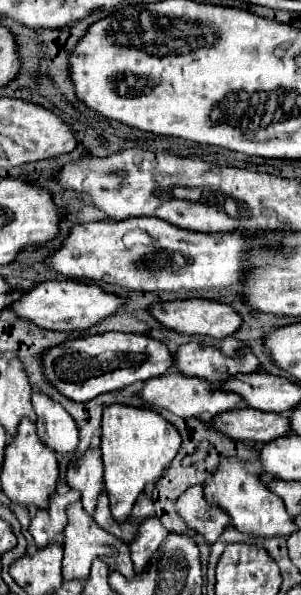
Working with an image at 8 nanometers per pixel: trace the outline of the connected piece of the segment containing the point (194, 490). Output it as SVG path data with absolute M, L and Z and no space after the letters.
M194 485L182 497L178 497L178 515L182 515L184 523L200 533L208 545L216 543L230 521L222 509L210 507L204 501L202 485Z

